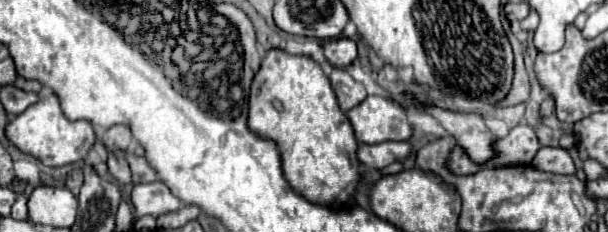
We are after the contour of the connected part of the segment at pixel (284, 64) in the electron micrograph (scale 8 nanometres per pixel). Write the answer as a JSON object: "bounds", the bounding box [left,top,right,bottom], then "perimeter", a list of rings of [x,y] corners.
{"bounds":[249,49,361,209],"perimeter":[[[281,49],[267,51],[251,87],[249,127],[257,135],[269,137],[277,143],[285,179],[307,201],[325,205],[331,209],[343,209],[355,203],[357,185],[361,181],[359,159],[357,159],[359,143],[355,139],[355,133],[347,115],[337,105],[337,97],[331,89],[329,77],[321,71],[321,67],[313,59],[301,57],[301,55],[289,55]]]}

